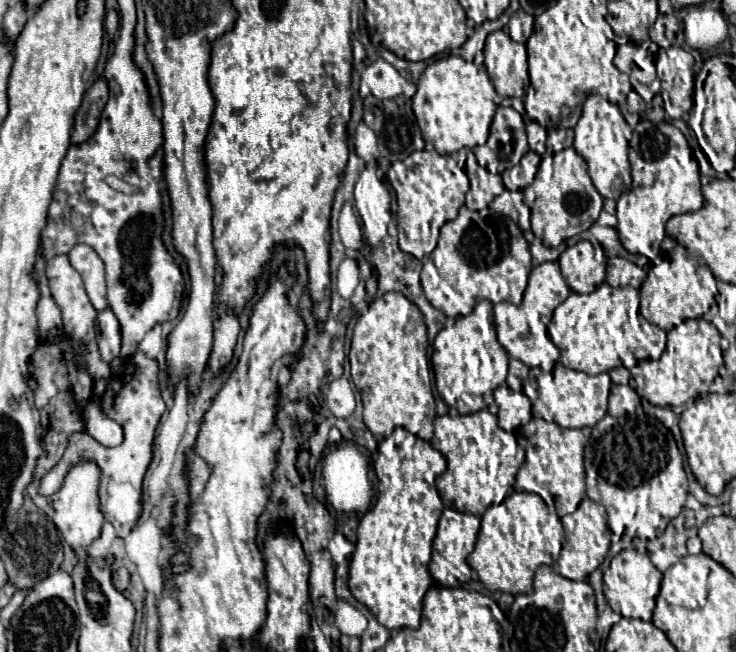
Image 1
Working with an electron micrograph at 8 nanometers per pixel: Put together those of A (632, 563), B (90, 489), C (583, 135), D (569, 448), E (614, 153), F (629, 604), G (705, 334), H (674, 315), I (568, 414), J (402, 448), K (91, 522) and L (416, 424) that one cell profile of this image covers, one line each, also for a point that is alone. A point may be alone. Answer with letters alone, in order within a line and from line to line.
A F
B K
C E
D
G
H
I
J
L

